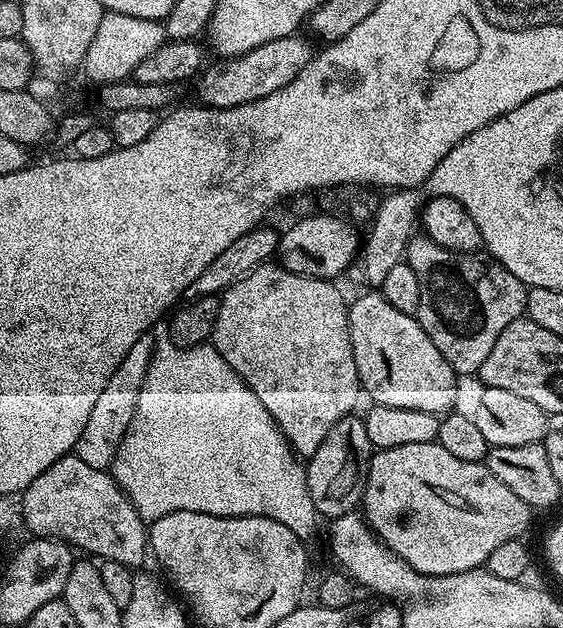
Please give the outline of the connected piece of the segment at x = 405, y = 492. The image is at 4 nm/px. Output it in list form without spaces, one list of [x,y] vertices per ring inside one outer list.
[[[430,440],[381,448],[372,455],[367,474],[363,477],[361,515],[379,543],[413,566],[413,570],[423,576],[448,576],[484,567],[489,554],[493,554],[497,546],[524,535],[522,532],[530,526],[533,510],[521,502],[509,486],[493,478],[486,463],[461,462],[461,458],[449,454],[445,446]]]

